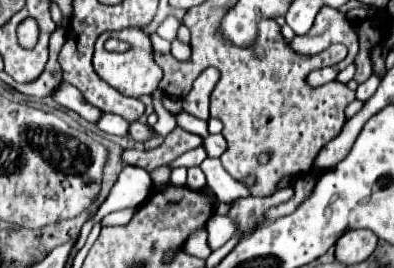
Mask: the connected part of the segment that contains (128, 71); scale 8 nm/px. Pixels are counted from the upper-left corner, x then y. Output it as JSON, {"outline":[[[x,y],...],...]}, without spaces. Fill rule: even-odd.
{"outline":[[[124,29],[124,31],[106,31],[98,37],[96,41],[96,51],[94,51],[94,71],[114,89],[118,89],[120,93],[128,95],[128,97],[140,97],[146,93],[154,93],[158,89],[158,83],[162,81],[162,69],[158,67],[158,63],[152,57],[152,45],[150,39],[144,31],[136,31],[136,29]],[[106,39],[120,39],[130,43],[130,49],[126,53],[110,53],[104,49],[104,41]]]}

